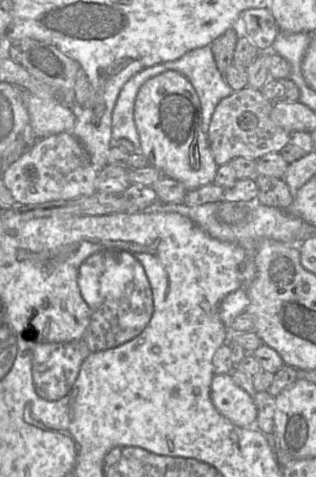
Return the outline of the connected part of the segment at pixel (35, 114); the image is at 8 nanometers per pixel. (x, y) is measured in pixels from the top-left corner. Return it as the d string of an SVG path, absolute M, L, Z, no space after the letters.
M25 92L25 106L36 140L62 132L72 133L75 127L76 117L72 107L41 99L30 92Z

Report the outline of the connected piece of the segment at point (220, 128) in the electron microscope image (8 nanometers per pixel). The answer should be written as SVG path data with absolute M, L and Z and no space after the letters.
M249 86L223 98L215 108L208 130L208 142L213 158L218 166L228 164L237 157L257 160L262 156L279 152L289 143L289 133L276 125L271 119L273 104L268 101L261 90Z

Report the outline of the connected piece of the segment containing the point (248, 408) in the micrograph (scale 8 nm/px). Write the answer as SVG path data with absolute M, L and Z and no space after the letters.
M230 373L214 375L210 397L216 410L236 426L246 427L257 419L253 398L235 383Z

